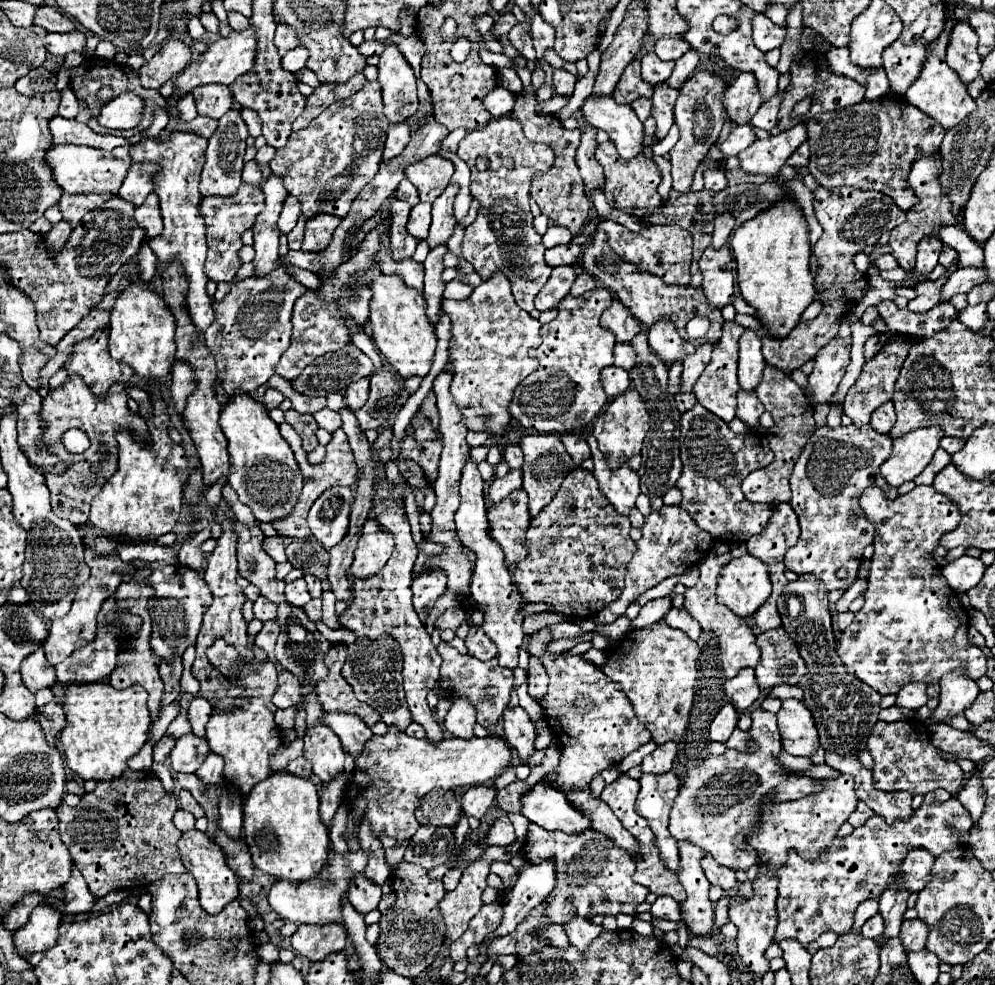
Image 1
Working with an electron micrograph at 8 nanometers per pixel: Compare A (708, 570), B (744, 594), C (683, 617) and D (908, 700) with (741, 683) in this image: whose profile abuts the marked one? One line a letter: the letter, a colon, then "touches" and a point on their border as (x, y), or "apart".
A: touches (739, 671)
B: apart
C: apart
D: apart

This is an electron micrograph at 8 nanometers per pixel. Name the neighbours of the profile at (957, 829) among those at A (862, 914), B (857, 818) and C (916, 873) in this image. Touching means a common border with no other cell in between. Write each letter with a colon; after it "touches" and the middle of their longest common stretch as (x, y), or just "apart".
A: touches (857, 907)
B: touches (864, 822)
C: touches (918, 847)

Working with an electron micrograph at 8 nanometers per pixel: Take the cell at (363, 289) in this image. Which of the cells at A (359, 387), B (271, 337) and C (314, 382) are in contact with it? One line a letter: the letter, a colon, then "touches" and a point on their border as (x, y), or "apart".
A: apart
B: touches (291, 331)
C: touches (320, 356)

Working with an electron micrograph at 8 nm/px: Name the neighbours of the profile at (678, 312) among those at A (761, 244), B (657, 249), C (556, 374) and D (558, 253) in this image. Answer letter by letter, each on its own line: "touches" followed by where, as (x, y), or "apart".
A: apart
B: touches (636, 266)
C: touches (608, 289)
D: touches (581, 256)

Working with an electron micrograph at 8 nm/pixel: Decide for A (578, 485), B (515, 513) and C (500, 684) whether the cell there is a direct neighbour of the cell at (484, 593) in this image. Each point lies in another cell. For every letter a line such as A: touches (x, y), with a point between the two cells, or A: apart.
A: touches (515, 587)
B: touches (495, 539)
C: touches (503, 666)

